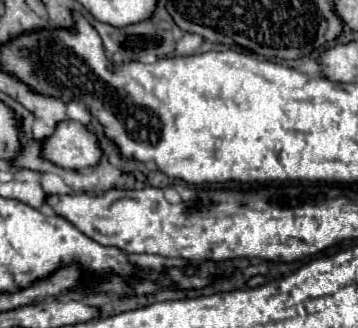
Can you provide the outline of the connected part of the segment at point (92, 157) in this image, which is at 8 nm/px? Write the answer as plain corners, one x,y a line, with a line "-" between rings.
62,121
46,139
42,155
62,169
90,169
102,159
98,137
78,121

